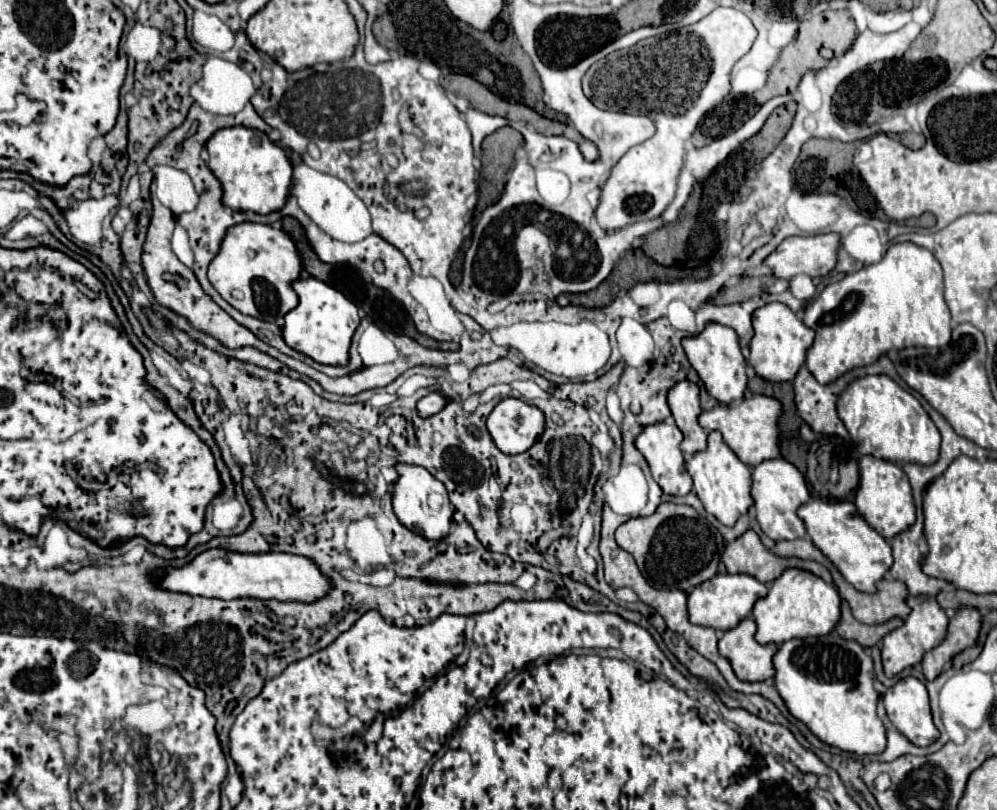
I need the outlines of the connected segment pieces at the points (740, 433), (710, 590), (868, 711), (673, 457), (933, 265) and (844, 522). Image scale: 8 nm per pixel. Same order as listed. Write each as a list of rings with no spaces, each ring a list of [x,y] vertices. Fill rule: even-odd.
[[[749,394],[745,400],[735,402],[735,404],[717,404],[715,408],[701,412],[699,416],[699,426],[707,432],[719,430],[723,434],[725,444],[735,452],[739,460],[743,460],[747,466],[757,466],[763,460],[771,460],[779,456],[779,428],[777,420],[781,416],[781,404],[775,398],[769,396],[759,396],[759,394]]]
[[[717,574],[715,578],[699,584],[687,598],[687,612],[689,622],[699,626],[709,626],[715,630],[731,630],[735,628],[743,618],[751,614],[753,604],[767,594],[767,586],[753,576],[745,574]]]
[[[835,632],[825,636],[793,638],[779,646],[773,656],[773,666],[775,688],[787,710],[821,742],[857,756],[881,754],[887,748],[885,728],[875,712],[879,694],[873,686],[873,660],[863,646],[839,638]]]
[[[673,422],[651,424],[651,426],[643,428],[639,438],[635,438],[635,448],[643,454],[645,462],[649,464],[653,480],[661,486],[661,490],[665,494],[673,494],[673,496],[689,494],[691,488],[693,488],[693,480],[691,480],[691,476],[685,470],[685,460],[683,460],[681,448],[679,448],[681,440],[683,440],[683,434],[681,434],[681,430]]]
[[[913,242],[893,244],[881,262],[865,266],[843,280],[827,284],[825,290],[805,308],[803,324],[815,330],[815,342],[807,350],[805,366],[817,382],[833,382],[847,370],[875,362],[889,350],[903,350],[909,346],[945,346],[951,340],[951,314],[943,298],[943,270],[937,258]]]
[[[811,498],[809,502],[797,508],[797,516],[805,522],[811,542],[819,546],[819,550],[829,562],[833,562],[833,566],[843,574],[843,578],[851,582],[859,592],[875,592],[875,584],[893,564],[891,546],[863,518],[853,516],[853,512],[855,504],[849,500],[825,502],[821,498]]]

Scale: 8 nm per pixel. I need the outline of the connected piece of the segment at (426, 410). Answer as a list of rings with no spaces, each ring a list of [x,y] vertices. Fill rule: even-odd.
[[[431,392],[417,402],[417,410],[423,418],[427,418],[427,416],[433,416],[439,410],[443,410],[449,400],[453,400],[453,396],[443,396],[441,392]]]

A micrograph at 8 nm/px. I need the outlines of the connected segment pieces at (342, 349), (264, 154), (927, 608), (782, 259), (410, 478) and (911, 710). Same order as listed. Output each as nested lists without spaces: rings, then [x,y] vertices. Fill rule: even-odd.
[[[301,276],[299,280],[295,280],[293,290],[299,296],[299,304],[285,314],[285,324],[281,328],[285,344],[313,358],[319,364],[347,364],[351,336],[359,326],[357,306],[351,300],[347,300],[339,290],[313,276]]]
[[[229,126],[217,130],[205,144],[209,152],[209,170],[223,186],[223,204],[231,210],[251,210],[269,214],[281,210],[291,188],[293,168],[287,152],[273,144],[267,134],[245,126]]]
[[[911,596],[911,598],[907,598],[907,604],[911,606],[911,614],[905,618],[903,626],[891,630],[881,640],[881,658],[883,658],[883,670],[885,670],[887,678],[893,678],[899,672],[903,672],[905,668],[909,668],[913,664],[919,664],[923,654],[927,650],[935,648],[947,634],[949,620],[947,620],[945,612],[939,608],[935,598]]]
[[[833,232],[817,234],[817,236],[789,236],[763,260],[763,264],[773,272],[775,278],[781,278],[787,282],[797,274],[819,278],[819,276],[827,276],[835,268],[837,248],[839,248],[839,234],[833,234]]]
[[[399,464],[397,474],[399,474],[399,480],[395,482],[395,488],[393,488],[393,508],[399,522],[427,540],[445,538],[453,524],[455,508],[449,500],[449,494],[443,482],[439,482],[425,468],[411,466],[411,464]]]
[[[913,676],[897,680],[895,686],[891,686],[883,694],[883,706],[887,710],[887,718],[893,722],[893,726],[915,746],[929,746],[939,738],[939,730],[933,724],[931,708],[929,708],[929,696],[923,682],[919,682]]]

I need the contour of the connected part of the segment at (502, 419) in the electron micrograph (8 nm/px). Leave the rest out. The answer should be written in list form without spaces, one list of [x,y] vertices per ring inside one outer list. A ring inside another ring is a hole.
[[[503,398],[487,416],[487,430],[503,454],[523,454],[543,434],[543,428],[543,412],[519,398]]]

